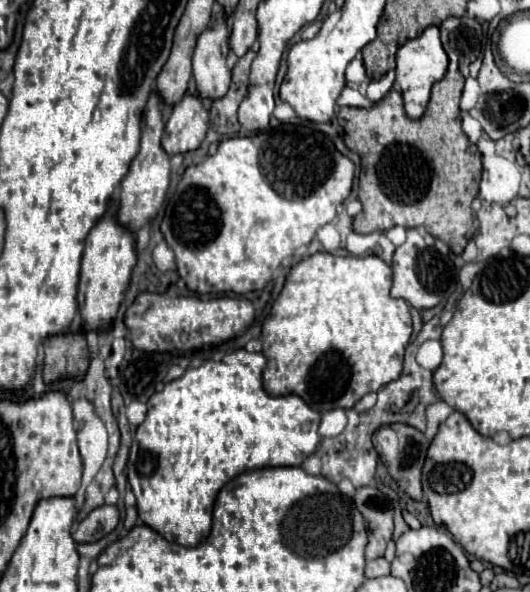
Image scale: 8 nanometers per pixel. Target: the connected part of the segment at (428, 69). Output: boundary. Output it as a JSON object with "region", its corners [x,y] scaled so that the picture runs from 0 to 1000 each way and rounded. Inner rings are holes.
{"region":[[[821,42],[806,46],[787,66],[775,66],[760,79],[753,79],[749,113],[745,113],[749,133],[745,137],[749,137],[749,147],[760,160],[764,188],[775,201],[791,201],[802,191],[809,164],[813,164],[813,147],[840,127],[843,106],[847,106],[847,100],[843,100],[843,90],[840,90],[836,76],[832,76],[828,49]]]}

